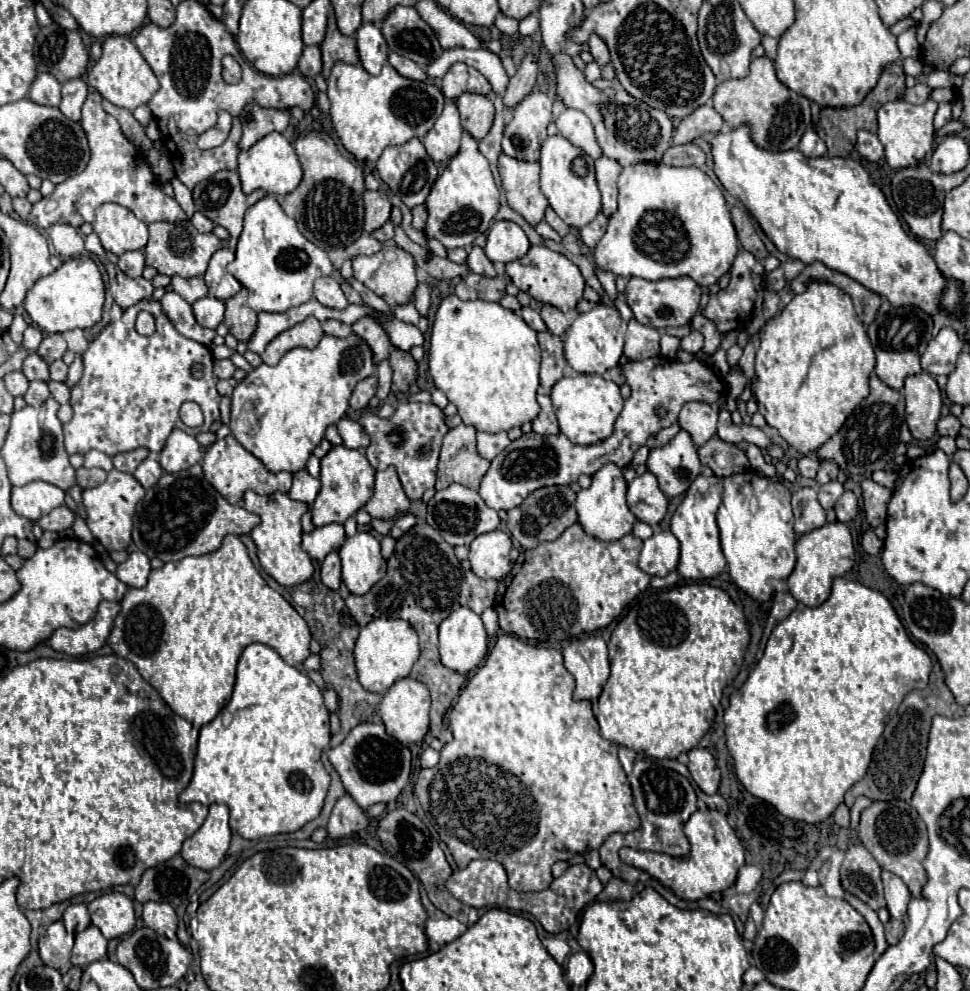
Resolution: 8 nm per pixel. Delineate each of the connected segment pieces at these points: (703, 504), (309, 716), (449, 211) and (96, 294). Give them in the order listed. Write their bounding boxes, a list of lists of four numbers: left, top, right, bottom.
[[670,476,726,580],[178,644,330,840],[426,132,500,250],[24,256,104,332]]

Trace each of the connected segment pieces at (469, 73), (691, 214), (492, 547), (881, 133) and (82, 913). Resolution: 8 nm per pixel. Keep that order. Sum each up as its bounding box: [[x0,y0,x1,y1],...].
[[442,62,492,100],[594,162,738,286],[468,530,512,580],[876,100,938,170],[62,904,90,934]]

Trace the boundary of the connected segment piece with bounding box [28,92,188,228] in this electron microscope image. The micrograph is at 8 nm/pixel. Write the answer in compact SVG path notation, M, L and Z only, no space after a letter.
M90 92L82 108L80 124L86 130L90 152L92 152L88 166L78 176L72 176L62 184L58 184L50 196L44 196L40 202L36 202L32 206L28 220L40 228L48 228L56 222L64 222L74 228L80 228L84 222L92 222L96 208L106 202L116 202L128 208L130 212L134 212L136 218L140 218L146 224L152 224L158 220L162 222L186 220L188 216L184 214L180 204L162 192L156 176L152 174L142 154L128 142L116 118L104 112L100 102L102 102L102 96L98 92Z

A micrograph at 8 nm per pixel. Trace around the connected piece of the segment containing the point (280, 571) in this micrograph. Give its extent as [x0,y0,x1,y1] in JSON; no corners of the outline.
[244,490,314,586]

